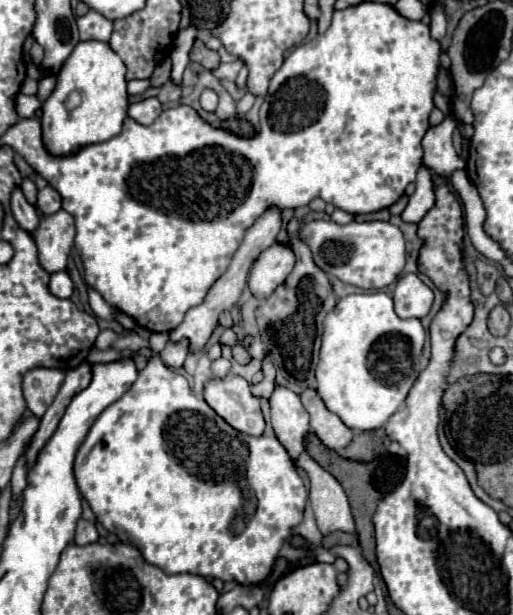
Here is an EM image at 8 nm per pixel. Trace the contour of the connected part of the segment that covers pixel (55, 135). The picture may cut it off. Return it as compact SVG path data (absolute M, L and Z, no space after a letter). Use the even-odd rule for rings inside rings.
M89 40L79 42L67 62L63 64L57 86L47 102L41 106L43 116L43 144L51 156L67 156L67 152L75 152L75 148L83 148L87 144L97 144L109 140L121 132L123 120L127 116L127 80L125 80L125 64L105 42ZM69 92L81 92L81 106L75 110L65 110L63 102Z

